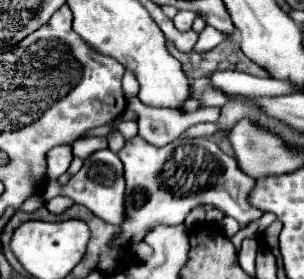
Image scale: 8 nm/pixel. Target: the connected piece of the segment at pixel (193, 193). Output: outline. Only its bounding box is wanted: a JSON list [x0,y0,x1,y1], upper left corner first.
[119,136,263,244]

